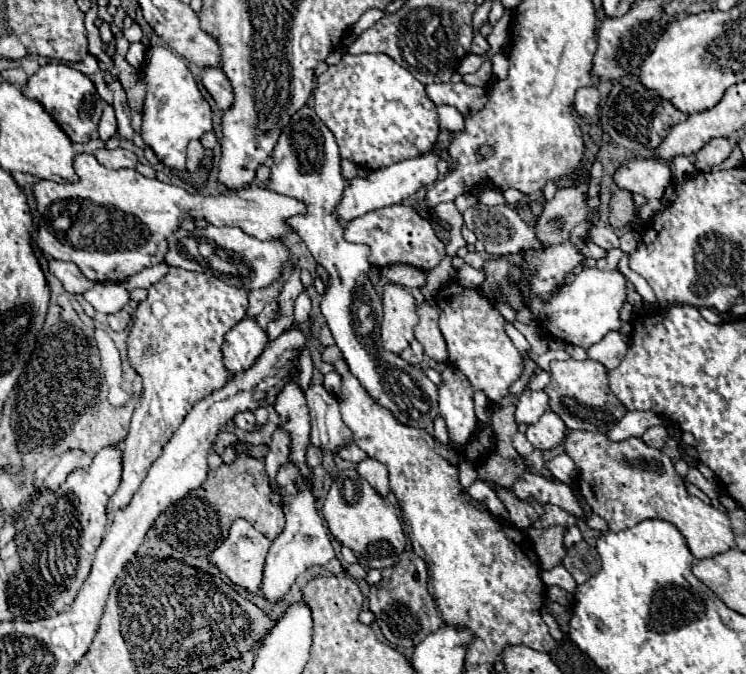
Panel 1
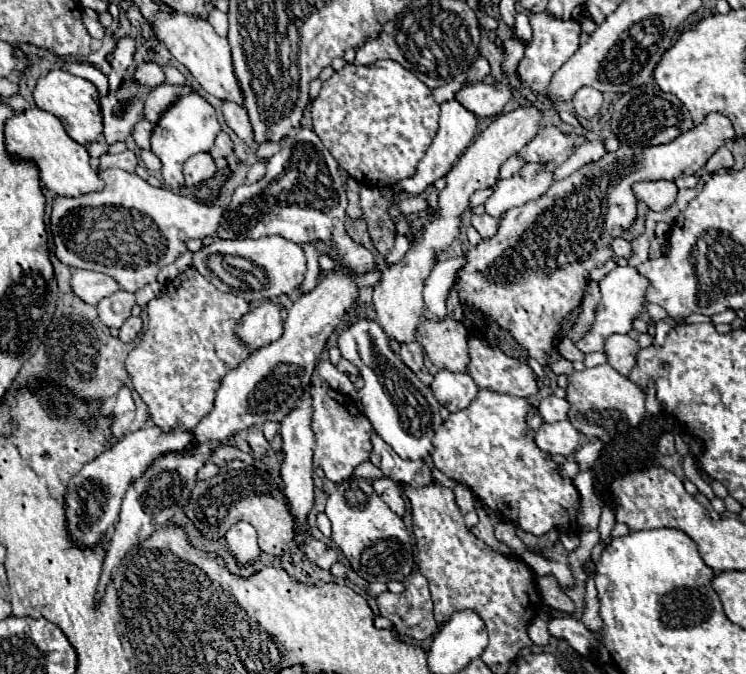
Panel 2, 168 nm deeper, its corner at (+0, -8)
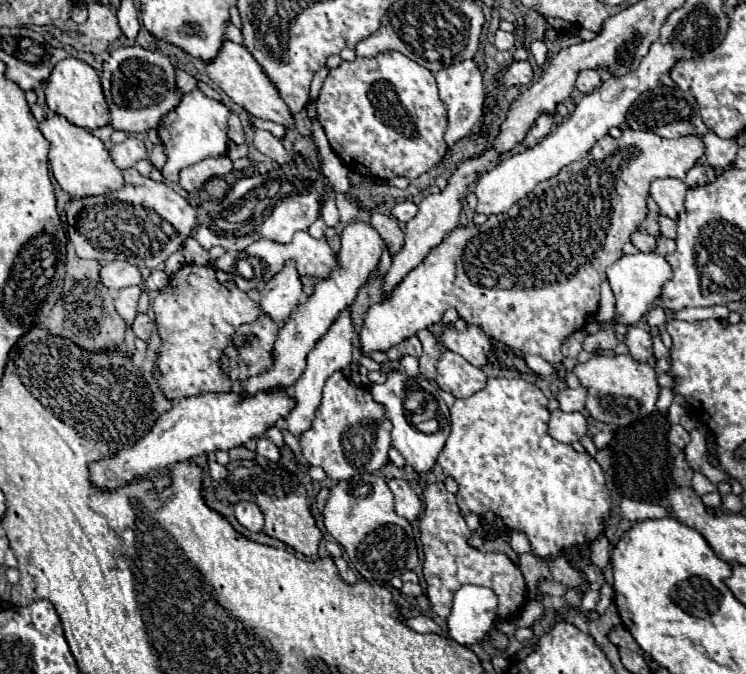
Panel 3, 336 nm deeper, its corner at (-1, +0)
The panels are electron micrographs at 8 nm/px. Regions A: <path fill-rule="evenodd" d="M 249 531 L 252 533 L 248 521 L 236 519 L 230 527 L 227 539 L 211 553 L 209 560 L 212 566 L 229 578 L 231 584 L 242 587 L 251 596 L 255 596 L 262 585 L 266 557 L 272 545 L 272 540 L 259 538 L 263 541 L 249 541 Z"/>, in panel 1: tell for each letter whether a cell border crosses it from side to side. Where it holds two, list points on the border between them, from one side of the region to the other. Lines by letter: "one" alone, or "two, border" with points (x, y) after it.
A: one

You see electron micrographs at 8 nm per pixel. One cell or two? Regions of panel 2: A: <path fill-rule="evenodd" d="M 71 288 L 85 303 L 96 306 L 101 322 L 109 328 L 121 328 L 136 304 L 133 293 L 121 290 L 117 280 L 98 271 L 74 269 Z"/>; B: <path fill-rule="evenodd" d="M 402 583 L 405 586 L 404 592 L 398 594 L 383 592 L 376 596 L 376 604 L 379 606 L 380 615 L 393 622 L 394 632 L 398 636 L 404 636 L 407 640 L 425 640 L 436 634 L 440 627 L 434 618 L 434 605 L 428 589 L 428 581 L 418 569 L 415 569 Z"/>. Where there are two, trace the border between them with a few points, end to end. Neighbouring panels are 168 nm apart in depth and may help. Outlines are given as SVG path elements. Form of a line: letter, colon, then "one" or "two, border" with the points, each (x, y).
A: two, border (120, 290), (105, 296), (95, 305)
B: one

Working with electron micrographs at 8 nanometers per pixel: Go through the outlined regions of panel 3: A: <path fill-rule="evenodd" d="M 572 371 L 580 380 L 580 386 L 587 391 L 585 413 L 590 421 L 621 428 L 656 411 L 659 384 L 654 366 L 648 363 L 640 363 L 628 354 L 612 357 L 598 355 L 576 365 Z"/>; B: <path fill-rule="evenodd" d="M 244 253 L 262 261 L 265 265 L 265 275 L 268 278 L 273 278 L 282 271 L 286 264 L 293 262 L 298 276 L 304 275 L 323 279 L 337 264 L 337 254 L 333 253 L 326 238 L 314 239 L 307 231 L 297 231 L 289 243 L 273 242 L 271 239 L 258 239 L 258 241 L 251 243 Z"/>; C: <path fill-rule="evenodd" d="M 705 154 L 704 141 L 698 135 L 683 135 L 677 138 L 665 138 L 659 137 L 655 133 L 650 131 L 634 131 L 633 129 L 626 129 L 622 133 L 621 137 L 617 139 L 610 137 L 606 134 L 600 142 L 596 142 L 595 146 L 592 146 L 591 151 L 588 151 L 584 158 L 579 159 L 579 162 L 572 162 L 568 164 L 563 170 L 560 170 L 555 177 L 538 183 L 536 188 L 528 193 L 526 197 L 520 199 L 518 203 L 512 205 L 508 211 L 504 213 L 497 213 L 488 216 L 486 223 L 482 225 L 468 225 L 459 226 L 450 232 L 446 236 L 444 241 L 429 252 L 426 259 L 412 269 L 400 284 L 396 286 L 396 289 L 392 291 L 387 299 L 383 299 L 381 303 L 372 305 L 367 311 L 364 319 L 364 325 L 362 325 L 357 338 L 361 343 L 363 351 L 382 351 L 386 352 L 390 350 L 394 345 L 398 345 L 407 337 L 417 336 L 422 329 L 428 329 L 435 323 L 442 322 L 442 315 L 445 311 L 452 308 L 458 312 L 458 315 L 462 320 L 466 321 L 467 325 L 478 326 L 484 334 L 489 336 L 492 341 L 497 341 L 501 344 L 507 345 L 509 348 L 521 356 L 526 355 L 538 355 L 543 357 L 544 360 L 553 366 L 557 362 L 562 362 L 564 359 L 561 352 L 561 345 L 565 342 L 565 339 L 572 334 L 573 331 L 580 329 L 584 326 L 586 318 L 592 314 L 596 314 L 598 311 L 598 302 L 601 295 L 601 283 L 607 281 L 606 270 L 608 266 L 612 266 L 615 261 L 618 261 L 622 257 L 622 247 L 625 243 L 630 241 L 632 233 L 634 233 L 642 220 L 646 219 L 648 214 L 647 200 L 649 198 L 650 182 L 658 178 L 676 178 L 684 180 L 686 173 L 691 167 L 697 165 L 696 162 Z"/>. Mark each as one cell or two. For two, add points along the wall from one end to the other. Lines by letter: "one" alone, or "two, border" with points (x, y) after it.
A: one
B: one
C: one

